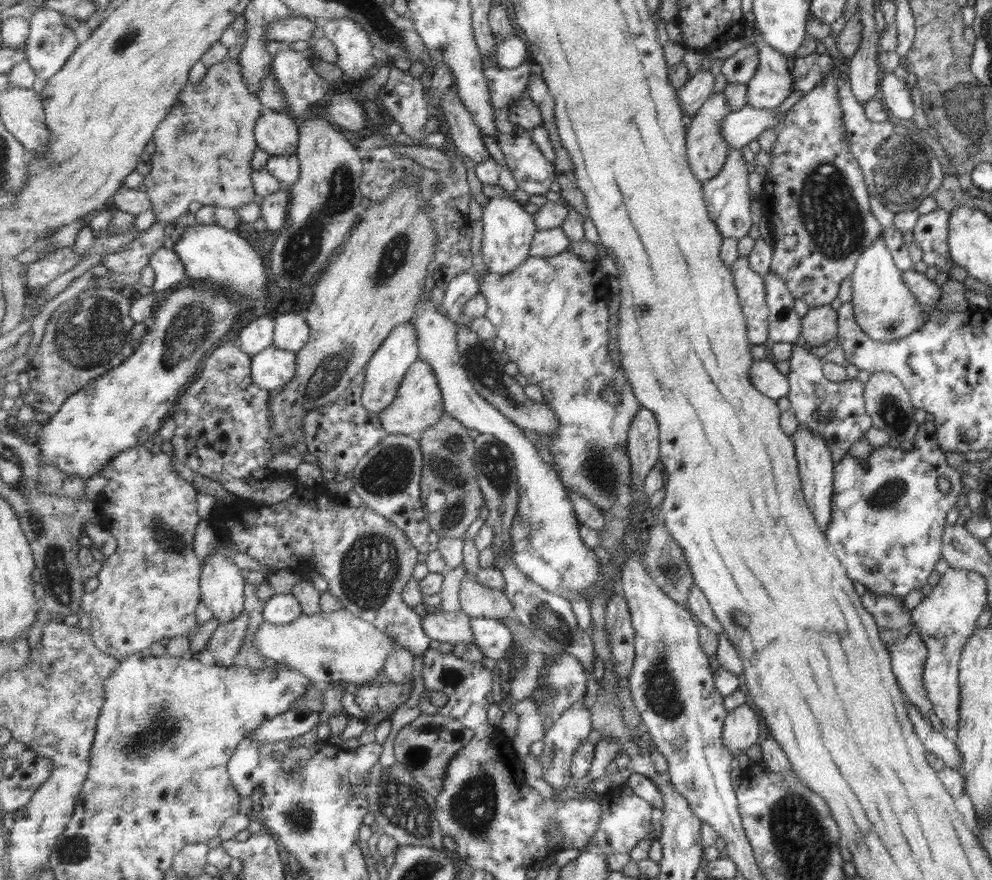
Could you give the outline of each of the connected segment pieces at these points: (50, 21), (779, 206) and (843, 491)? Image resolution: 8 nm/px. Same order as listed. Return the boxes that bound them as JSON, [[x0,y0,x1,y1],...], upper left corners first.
[[25,6,80,82],[761,65,882,307],[823,421,965,598]]

